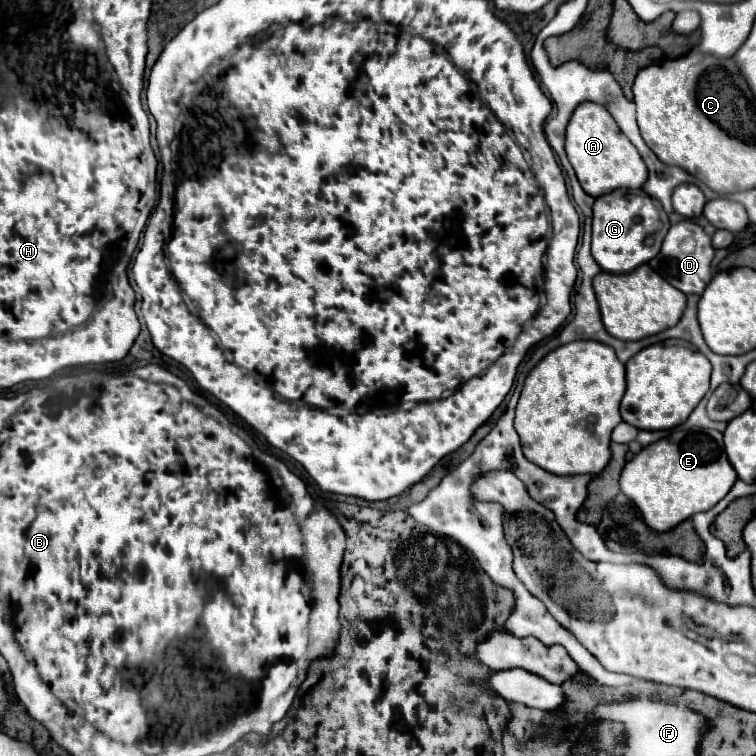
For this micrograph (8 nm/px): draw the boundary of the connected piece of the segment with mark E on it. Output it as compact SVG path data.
M672 431L668 437L644 447L626 463L620 475L620 491L640 509L644 523L658 533L674 529L700 511L712 509L728 495L736 481L730 465L722 433L706 431Z

